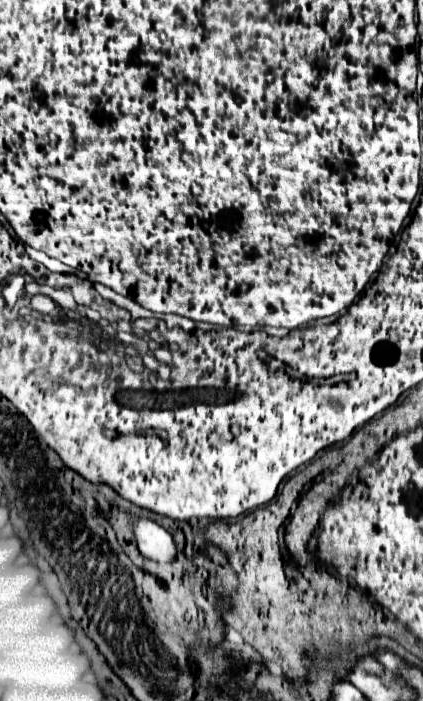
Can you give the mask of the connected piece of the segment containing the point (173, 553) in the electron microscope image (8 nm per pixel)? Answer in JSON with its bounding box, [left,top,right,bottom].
[130,516,178,564]

